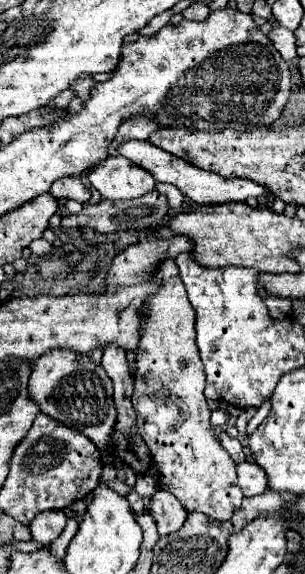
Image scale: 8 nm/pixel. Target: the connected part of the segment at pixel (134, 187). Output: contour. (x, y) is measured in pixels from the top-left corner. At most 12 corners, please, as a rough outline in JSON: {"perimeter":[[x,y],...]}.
{"perimeter":[[123,156],[91,168],[107,200],[131,200],[155,188],[153,176]]}

